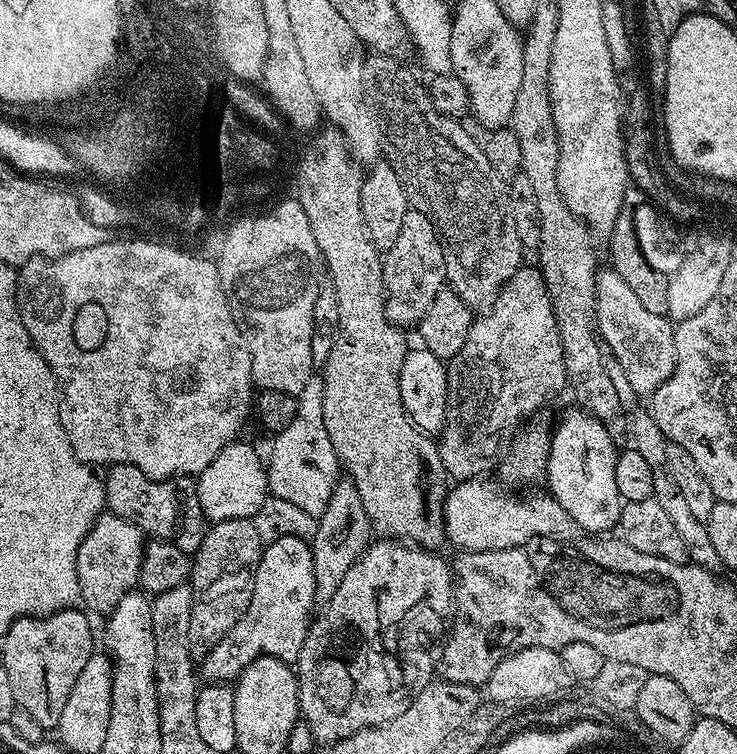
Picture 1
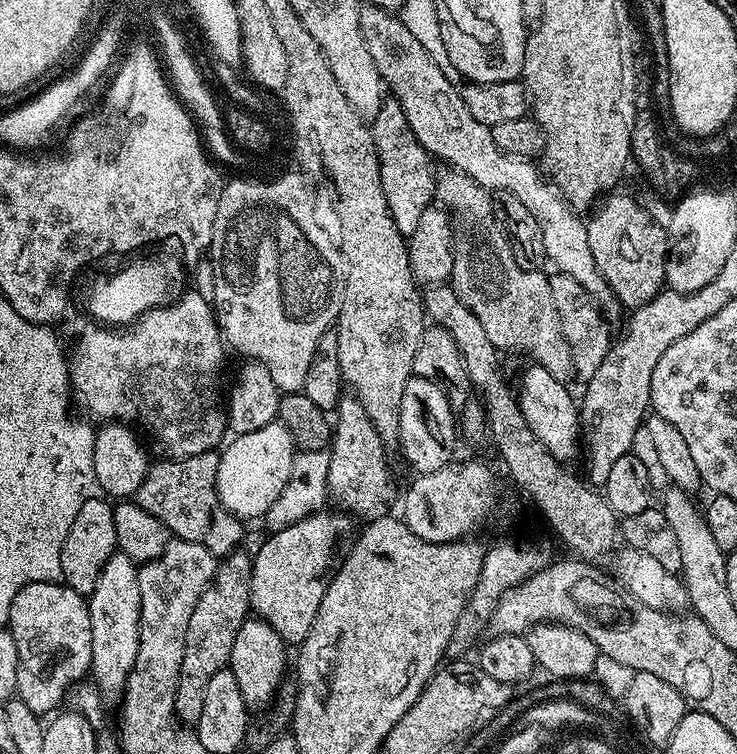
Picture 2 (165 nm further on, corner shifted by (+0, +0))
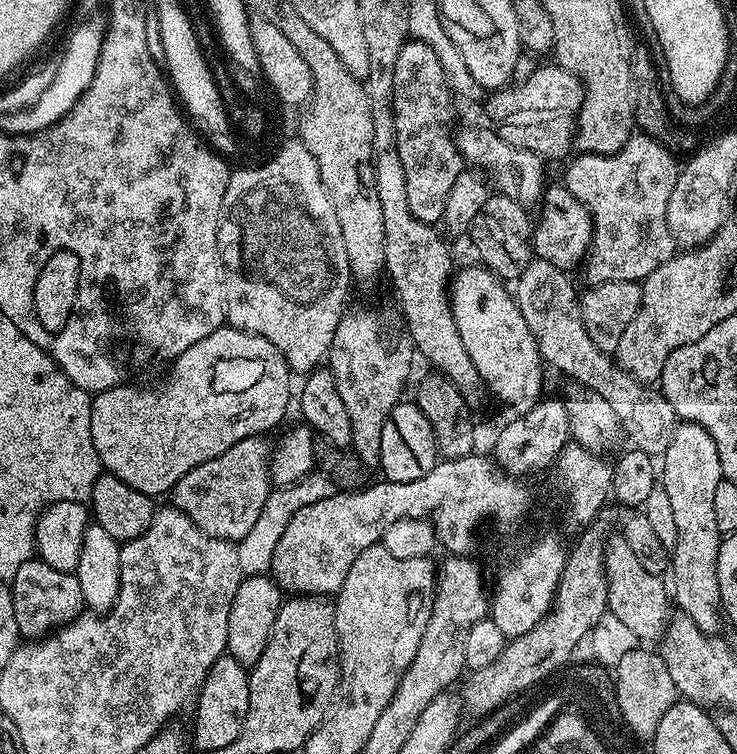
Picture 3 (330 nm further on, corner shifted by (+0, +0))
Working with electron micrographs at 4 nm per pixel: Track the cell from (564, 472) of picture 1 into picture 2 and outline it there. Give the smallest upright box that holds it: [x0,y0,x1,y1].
[518,363,581,462]

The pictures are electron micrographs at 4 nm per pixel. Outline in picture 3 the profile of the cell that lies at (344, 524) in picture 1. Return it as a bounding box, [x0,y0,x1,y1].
[326,308,412,466]

